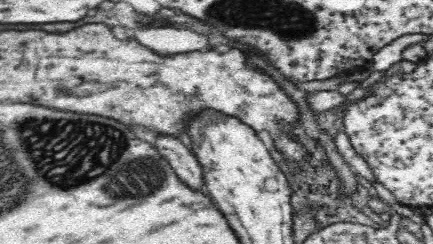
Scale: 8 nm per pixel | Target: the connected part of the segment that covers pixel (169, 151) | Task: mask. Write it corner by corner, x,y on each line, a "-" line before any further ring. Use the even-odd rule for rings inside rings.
158,136
158,144
154,146
174,168
178,178
192,190
204,192
204,170
192,152
186,140
178,140
172,136

